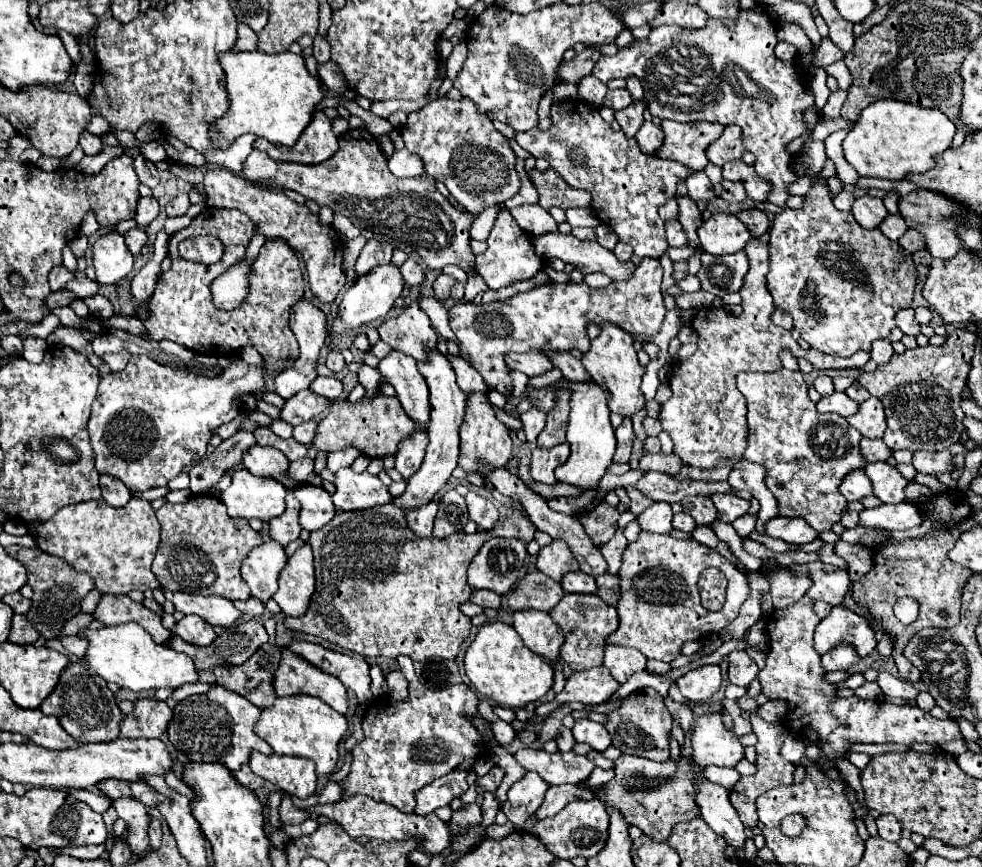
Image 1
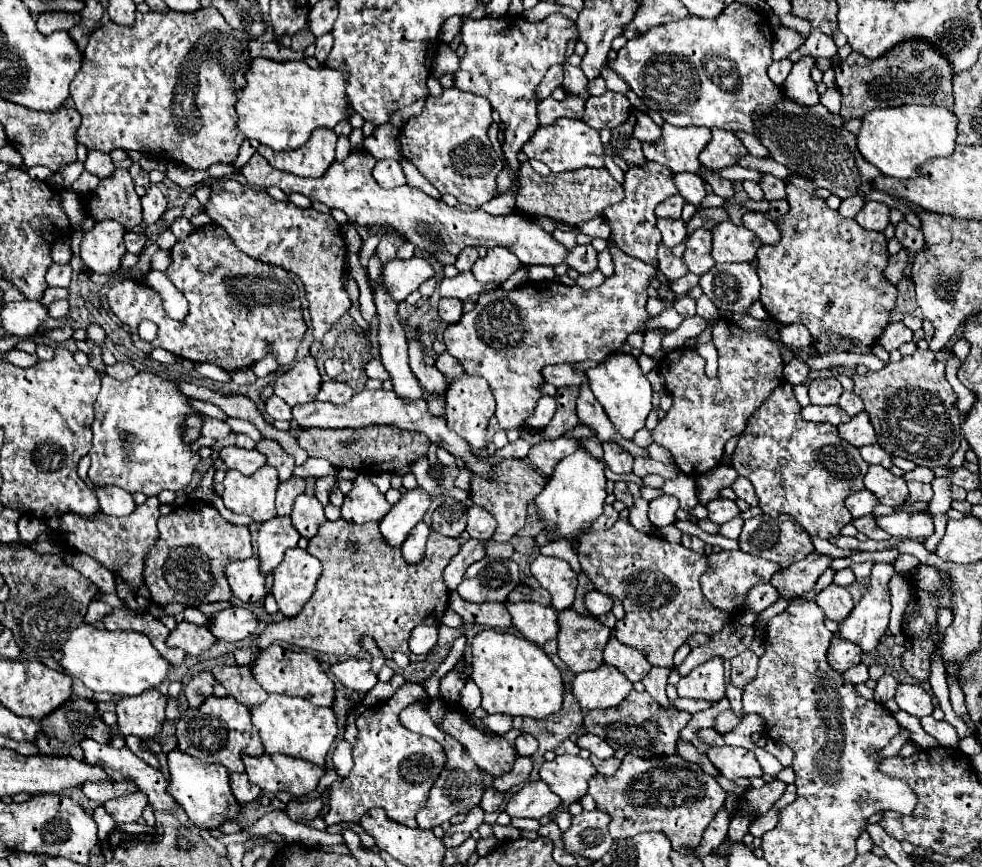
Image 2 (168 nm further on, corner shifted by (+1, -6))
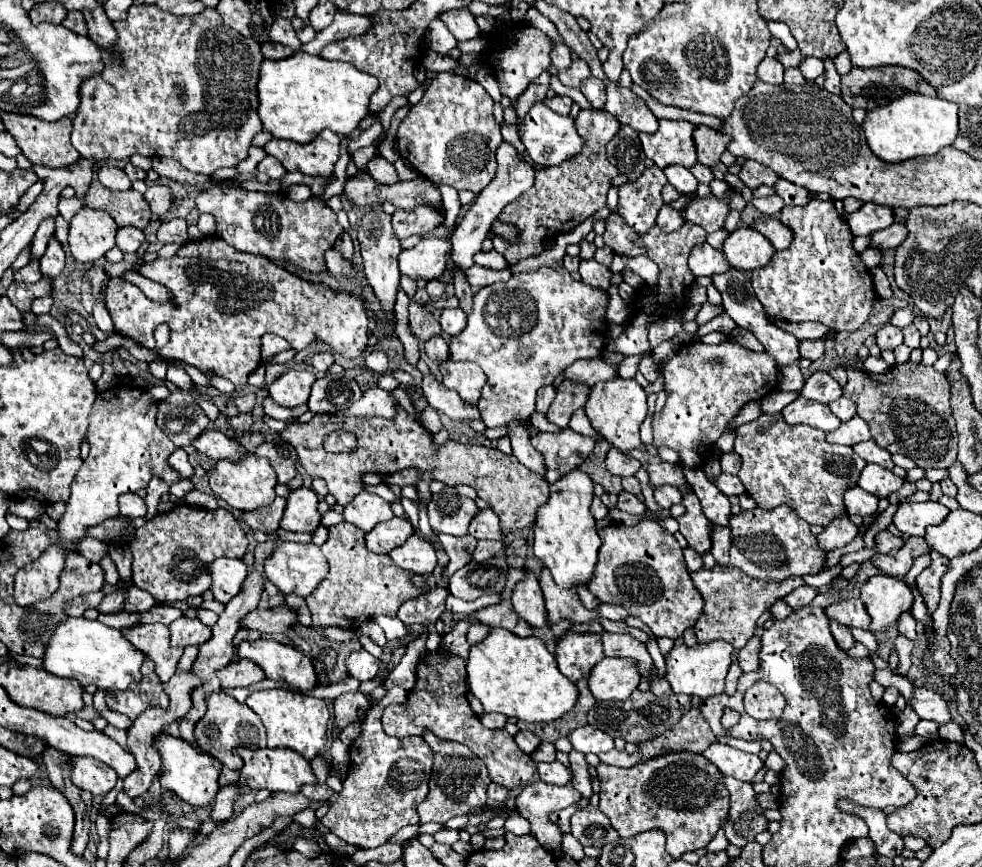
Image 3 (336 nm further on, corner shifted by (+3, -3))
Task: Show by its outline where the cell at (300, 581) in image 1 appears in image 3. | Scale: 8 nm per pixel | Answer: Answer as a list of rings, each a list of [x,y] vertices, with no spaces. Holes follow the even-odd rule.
[[[280,542],[274,546],[272,554],[264,560],[264,574],[282,594],[298,594],[306,598],[320,580],[326,578],[330,566],[316,544],[296,544],[296,542]]]

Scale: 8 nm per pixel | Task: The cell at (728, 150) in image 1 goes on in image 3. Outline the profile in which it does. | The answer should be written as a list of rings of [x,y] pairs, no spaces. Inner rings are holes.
[[[696,126],[694,134],[694,146],[696,146],[696,154],[698,154],[698,162],[704,166],[716,166],[722,152],[726,150],[726,142],[728,138],[724,134],[720,134],[718,130],[710,128],[710,126]]]

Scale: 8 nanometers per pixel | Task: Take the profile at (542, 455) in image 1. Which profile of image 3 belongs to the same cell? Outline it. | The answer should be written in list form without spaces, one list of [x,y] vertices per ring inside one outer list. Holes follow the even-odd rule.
[[[570,428],[560,432],[538,432],[532,436],[534,446],[544,454],[546,466],[550,470],[558,470],[560,474],[568,474],[574,470],[594,448],[594,438],[582,436]]]

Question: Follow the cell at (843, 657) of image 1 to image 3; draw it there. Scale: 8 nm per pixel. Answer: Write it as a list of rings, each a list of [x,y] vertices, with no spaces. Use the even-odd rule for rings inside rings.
[[[830,620],[830,630],[832,630],[832,634],[834,634],[836,642],[838,642],[844,650],[850,650],[850,648],[852,648],[852,644],[856,642],[856,640],[854,640],[854,636],[852,636],[852,632],[848,630],[848,626],[844,626],[844,624],[836,622],[836,620]]]

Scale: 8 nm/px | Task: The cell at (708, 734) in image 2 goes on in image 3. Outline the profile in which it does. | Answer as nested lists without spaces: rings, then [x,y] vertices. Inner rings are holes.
[[[692,696],[692,706],[690,706],[690,710],[688,710],[670,730],[666,730],[662,736],[652,738],[652,740],[646,740],[644,744],[640,744],[640,752],[628,754],[628,752],[620,752],[620,750],[614,748],[614,750],[610,750],[610,752],[606,752],[606,754],[600,754],[600,760],[602,760],[604,764],[614,764],[614,766],[630,768],[630,766],[634,766],[634,764],[648,762],[648,760],[654,760],[654,758],[660,758],[660,756],[664,756],[664,754],[672,754],[672,752],[696,752],[696,754],[702,754],[710,744],[718,742],[718,738],[714,736],[714,732],[710,730],[706,718],[702,716],[700,704],[702,704],[702,700],[696,698],[696,696]]]

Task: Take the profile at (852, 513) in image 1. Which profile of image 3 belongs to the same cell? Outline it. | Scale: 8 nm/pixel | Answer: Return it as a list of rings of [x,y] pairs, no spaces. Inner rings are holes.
[[[882,530],[876,534],[876,548],[880,554],[890,554],[892,550],[900,550],[904,546],[904,540],[900,536],[890,534],[888,530]]]

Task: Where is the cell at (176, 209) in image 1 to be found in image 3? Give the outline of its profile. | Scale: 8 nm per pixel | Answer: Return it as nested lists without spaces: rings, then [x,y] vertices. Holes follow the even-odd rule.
[[[178,218],[176,220],[168,220],[158,230],[158,240],[162,244],[168,244],[168,242],[182,244],[182,242],[186,242],[186,238],[188,238],[188,234],[186,234],[186,220],[178,220]]]

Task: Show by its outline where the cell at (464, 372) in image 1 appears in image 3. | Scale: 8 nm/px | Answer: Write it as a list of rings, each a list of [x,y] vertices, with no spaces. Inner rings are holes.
[[[440,334],[424,342],[424,352],[426,352],[428,358],[438,360],[438,362],[448,360],[448,354],[450,354],[450,352],[448,352],[448,344],[446,344],[446,340],[444,340]]]

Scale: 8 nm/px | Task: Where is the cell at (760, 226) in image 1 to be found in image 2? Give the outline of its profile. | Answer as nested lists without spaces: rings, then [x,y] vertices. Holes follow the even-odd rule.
[[[746,211],[742,217],[742,225],[750,229],[756,237],[760,237],[762,243],[774,243],[776,239],[780,239],[780,231],[776,229],[774,221],[766,213]]]

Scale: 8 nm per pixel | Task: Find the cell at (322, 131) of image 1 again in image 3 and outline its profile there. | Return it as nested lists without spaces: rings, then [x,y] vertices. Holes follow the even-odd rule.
[[[322,130],[310,144],[296,144],[292,140],[272,138],[264,146],[266,154],[278,158],[288,172],[302,172],[308,176],[330,176],[340,158],[340,136],[332,130]]]

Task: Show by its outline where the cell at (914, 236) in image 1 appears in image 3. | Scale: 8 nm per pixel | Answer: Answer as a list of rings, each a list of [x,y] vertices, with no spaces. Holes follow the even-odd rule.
[[[872,268],[870,270],[870,274],[872,274],[872,282],[874,282],[874,290],[876,290],[876,294],[882,298],[882,300],[886,300],[886,298],[892,298],[892,290],[890,290],[890,282],[888,282],[888,278],[886,278],[886,274],[882,272],[882,268]]]

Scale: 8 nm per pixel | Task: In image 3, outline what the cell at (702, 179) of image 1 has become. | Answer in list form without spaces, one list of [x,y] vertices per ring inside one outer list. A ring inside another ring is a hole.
[[[666,166],[662,170],[668,178],[668,182],[680,192],[680,194],[688,194],[692,190],[696,190],[698,186],[698,180],[690,174],[688,168],[682,168],[682,166]]]

